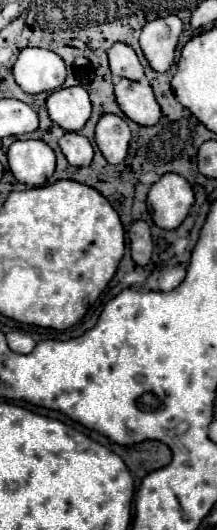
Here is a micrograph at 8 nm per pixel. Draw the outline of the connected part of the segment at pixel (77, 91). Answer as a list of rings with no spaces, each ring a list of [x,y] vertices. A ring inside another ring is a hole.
[[[82,86],[62,88],[46,100],[48,116],[66,132],[78,132],[90,118],[90,98]]]

